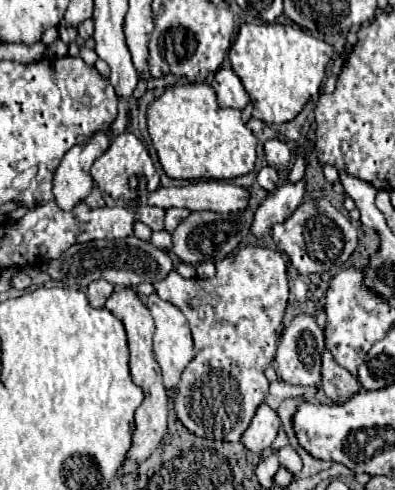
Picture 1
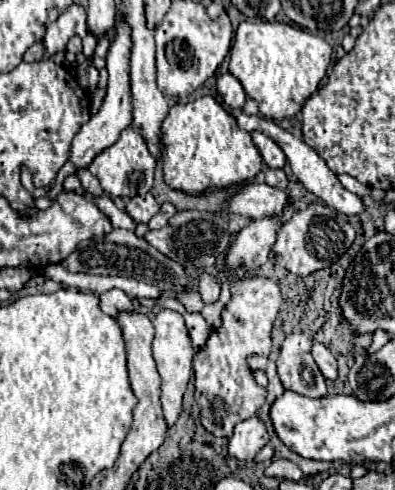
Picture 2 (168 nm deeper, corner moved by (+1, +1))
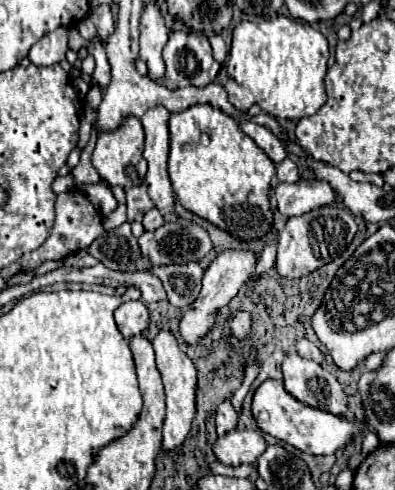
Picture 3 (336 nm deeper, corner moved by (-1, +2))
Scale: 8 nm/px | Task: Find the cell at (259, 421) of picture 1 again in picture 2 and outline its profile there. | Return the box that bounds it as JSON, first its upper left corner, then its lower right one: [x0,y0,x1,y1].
[228,416,266,460]

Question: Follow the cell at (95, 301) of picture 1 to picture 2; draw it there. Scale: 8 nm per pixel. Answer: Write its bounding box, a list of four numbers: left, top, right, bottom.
[100,290,134,318]

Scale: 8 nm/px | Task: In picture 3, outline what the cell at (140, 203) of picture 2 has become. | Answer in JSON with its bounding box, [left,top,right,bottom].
[126,185,154,221]

